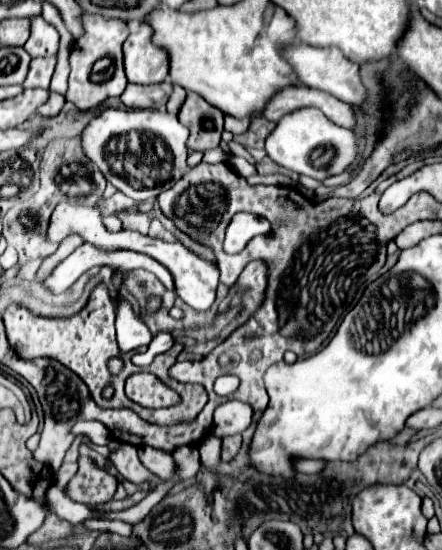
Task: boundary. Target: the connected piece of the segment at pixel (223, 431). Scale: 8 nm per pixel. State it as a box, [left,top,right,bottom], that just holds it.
[212,401,252,437]

